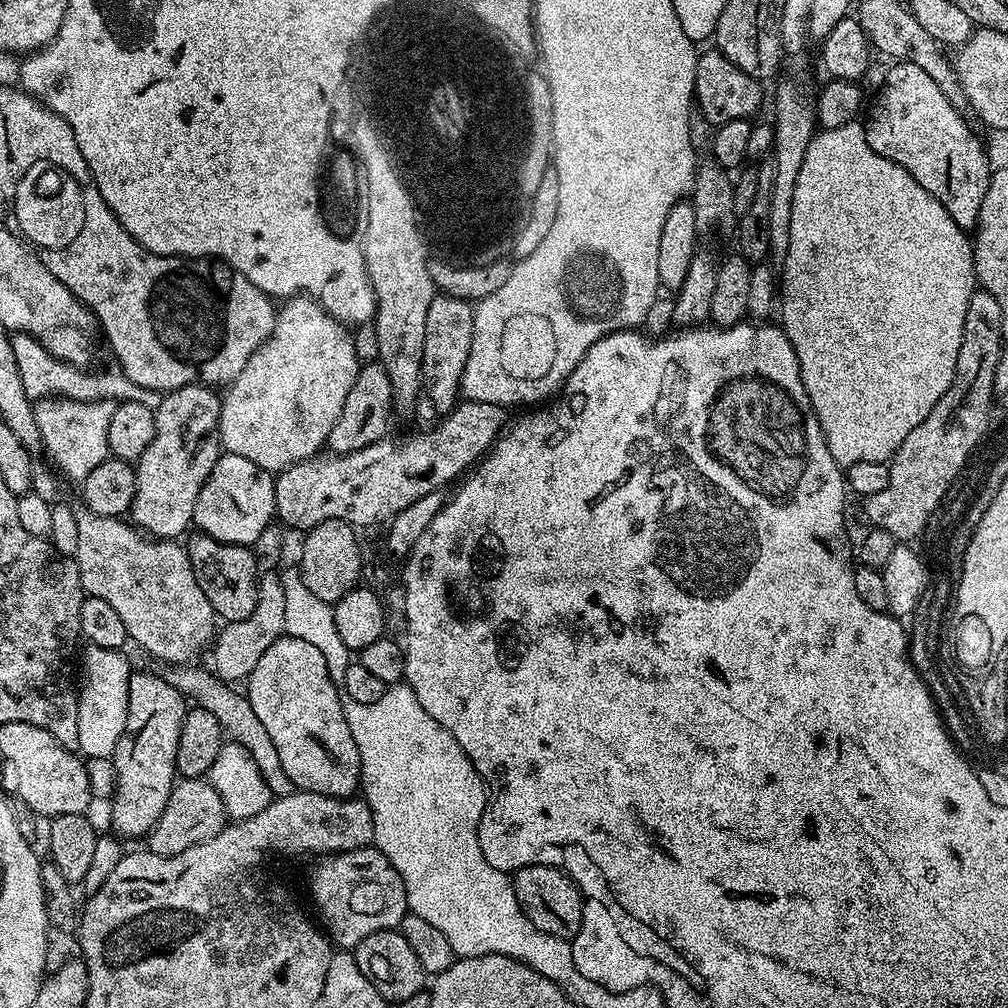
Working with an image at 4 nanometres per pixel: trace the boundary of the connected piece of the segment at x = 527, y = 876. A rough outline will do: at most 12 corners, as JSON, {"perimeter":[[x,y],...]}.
{"perimeter":[[516,869],[518,906],[538,930],[569,942],[586,900],[567,872]]}

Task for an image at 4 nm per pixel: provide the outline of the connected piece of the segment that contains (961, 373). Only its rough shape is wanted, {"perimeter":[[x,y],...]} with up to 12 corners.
{"perimeter":[[973,291],[950,390],[863,501],[897,542],[925,535],[989,435],[1002,310]]}

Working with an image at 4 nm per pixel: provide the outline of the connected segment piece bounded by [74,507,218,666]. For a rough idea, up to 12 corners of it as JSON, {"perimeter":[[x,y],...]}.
{"perimeter":[[81,507],[76,565],[168,666],[218,631],[188,549]]}

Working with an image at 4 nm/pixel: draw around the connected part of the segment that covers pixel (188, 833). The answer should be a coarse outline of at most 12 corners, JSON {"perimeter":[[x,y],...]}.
{"perimeter":[[204,778],[173,784],[147,851],[182,854],[223,830],[222,798]]}

